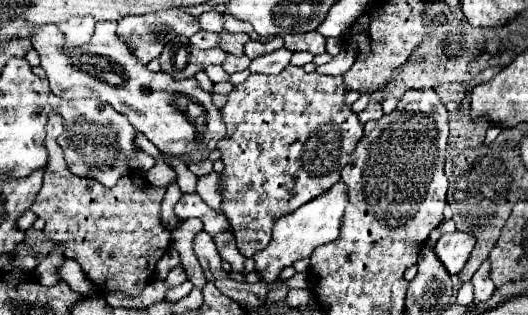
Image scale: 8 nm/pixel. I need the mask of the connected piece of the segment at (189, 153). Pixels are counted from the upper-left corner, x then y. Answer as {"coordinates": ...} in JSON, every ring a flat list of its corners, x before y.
{"coordinates":[[97,22,93,38,87,44,83,44,79,48,67,48,67,50,63,48,63,42,59,42,57,26,35,28,35,32,29,36,29,40,33,44,33,50,41,58,41,66,47,72,51,90,63,98,85,98,85,96,99,98,101,102,113,106,117,112,125,114,131,120,131,124,135,126,135,130,145,134,145,138,149,142,153,142,163,154,179,158,185,164,203,162,207,158,207,154,201,154,201,152,215,150,217,142,225,136,225,124,221,118,221,110,213,104,211,94,201,90,201,86,197,84,195,78,175,80,167,72,149,72,147,66,139,64,135,60,135,56,131,56,127,44,123,44,123,40,119,40,115,36,115,28,117,28,115,22]]}

